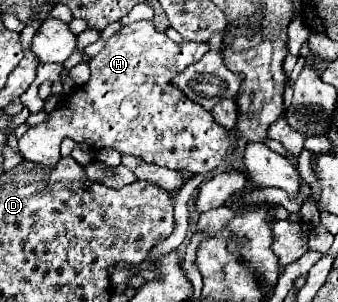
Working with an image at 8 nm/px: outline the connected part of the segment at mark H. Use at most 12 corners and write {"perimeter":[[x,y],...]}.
{"perimeter":[[121,27],[88,82],[19,139],[63,139],[205,173],[233,147],[171,83],[209,43]]}

